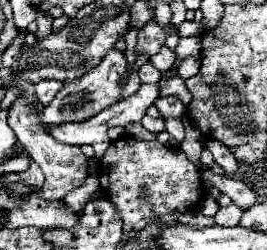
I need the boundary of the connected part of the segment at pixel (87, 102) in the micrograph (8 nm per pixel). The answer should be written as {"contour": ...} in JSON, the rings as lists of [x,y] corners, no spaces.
{"contour":[[[110,50],[100,66],[96,66],[94,70],[84,74],[80,80],[76,78],[76,80],[66,82],[62,86],[62,90],[56,94],[56,98],[48,106],[44,106],[44,110],[40,114],[42,124],[60,126],[60,124],[68,124],[68,122],[84,122],[84,120],[96,116],[104,108],[108,108],[108,106],[112,106],[120,100],[122,86],[124,86],[126,80],[128,78],[126,78],[126,58],[124,58],[124,54],[120,50]]]}

